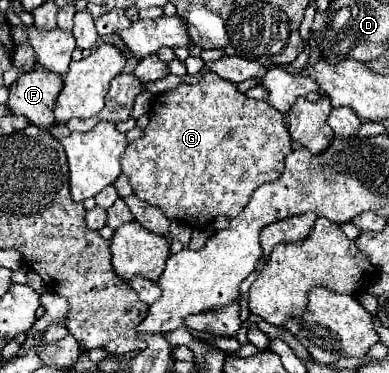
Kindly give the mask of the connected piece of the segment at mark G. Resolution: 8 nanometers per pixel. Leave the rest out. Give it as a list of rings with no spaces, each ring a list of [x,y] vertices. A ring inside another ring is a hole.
[[[207,72],[197,84],[179,84],[153,98],[149,124],[143,136],[127,146],[121,156],[121,166],[129,176],[135,196],[157,206],[169,220],[185,222],[191,228],[203,228],[213,222],[215,216],[239,216],[255,188],[283,174],[283,162],[289,152],[291,136],[281,112],[275,112],[265,100],[247,98],[239,92],[237,84]]]

